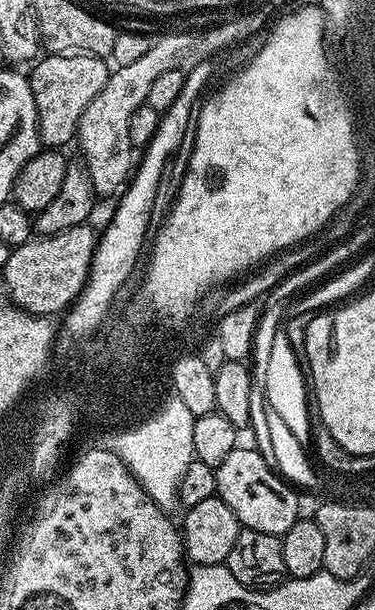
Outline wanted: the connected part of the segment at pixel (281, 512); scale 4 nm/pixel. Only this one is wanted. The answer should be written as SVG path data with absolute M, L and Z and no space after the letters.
M236 446L232 454L228 454L228 458L224 458L224 462L215 468L216 495L226 503L228 510L232 510L232 514L236 514L242 528L260 530L260 534L272 534L280 538L300 518L299 493L275 471L265 455L262 457L254 448L242 447Z

